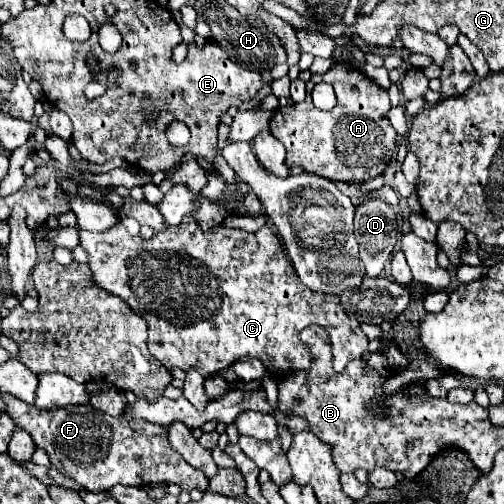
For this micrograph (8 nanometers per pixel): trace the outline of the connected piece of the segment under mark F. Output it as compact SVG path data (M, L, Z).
M4 395L8 415L12 421L26 429L36 447L42 447L50 463L64 475L72 477L86 491L108 491L114 485L146 487L148 483L178 483L184 491L202 489L206 491L208 479L202 471L188 465L178 451L174 451L166 439L166 427L136 421L126 415L112 417L92 405L62 407L54 411L40 411L34 405L22 403L12 395Z

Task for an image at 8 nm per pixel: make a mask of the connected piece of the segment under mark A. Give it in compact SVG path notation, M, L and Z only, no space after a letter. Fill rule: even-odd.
M336 63L328 73L312 75L306 83L306 99L302 103L274 109L270 131L286 147L288 167L302 167L332 181L364 183L382 175L394 155L398 135L388 121L390 107L386 89L358 69ZM320 81L328 81L336 91L338 103L332 111L320 111L312 103L310 93Z

